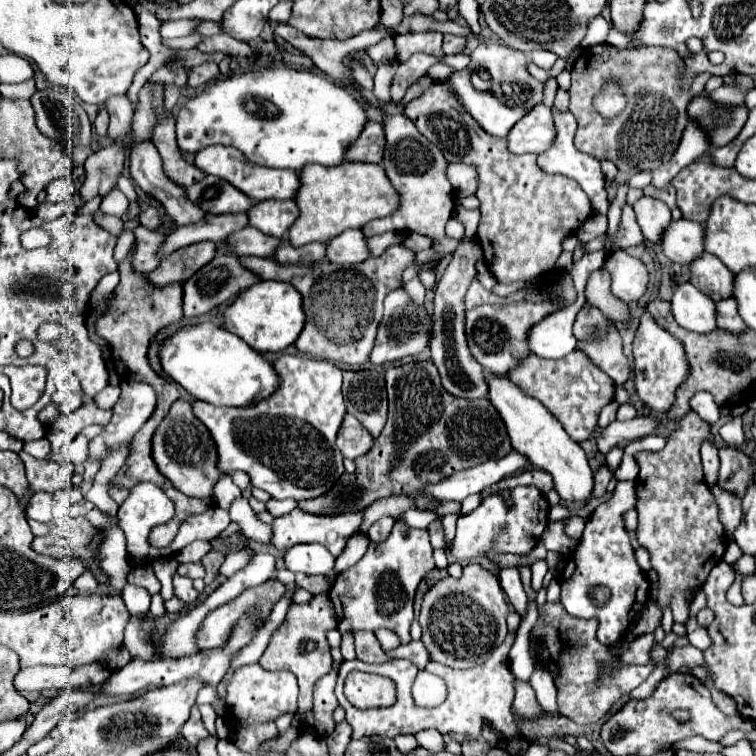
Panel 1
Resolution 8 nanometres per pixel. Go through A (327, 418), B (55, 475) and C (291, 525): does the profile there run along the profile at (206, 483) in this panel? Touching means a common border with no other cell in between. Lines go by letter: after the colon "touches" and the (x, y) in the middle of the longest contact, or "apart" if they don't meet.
A: touches (208, 436)
B: apart
C: apart

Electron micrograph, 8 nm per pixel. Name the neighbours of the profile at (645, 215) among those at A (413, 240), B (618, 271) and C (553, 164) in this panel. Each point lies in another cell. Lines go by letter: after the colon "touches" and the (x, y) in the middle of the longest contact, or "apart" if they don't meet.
A: apart
B: apart
C: apart

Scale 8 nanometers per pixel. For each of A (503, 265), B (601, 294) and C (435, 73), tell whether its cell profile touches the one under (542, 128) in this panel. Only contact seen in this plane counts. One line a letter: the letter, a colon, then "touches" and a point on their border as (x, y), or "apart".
A: touches (516, 153)
B: apart
C: apart

